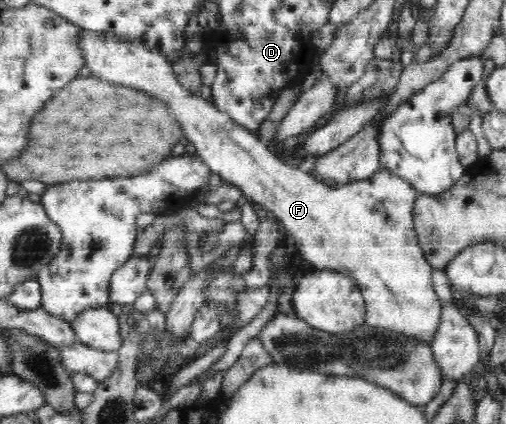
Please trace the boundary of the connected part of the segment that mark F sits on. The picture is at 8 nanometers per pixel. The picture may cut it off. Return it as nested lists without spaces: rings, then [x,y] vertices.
[[[81,29],[80,48],[83,48],[84,66],[93,77],[113,84],[137,88],[148,92],[157,100],[165,100],[173,112],[177,124],[181,124],[186,138],[196,147],[197,154],[207,163],[212,174],[243,190],[245,198],[259,202],[270,215],[276,218],[285,233],[295,238],[301,256],[317,266],[319,270],[337,271],[347,275],[357,285],[365,300],[365,323],[383,332],[395,331],[431,344],[441,324],[441,302],[435,293],[431,271],[434,269],[425,258],[418,244],[413,220],[413,205],[419,192],[409,181],[394,176],[387,168],[379,168],[368,179],[328,187],[325,182],[315,180],[310,173],[291,167],[269,150],[259,136],[247,128],[237,125],[229,115],[220,112],[213,102],[179,85],[166,56],[151,50],[141,43],[119,41],[109,35],[97,34]]]

